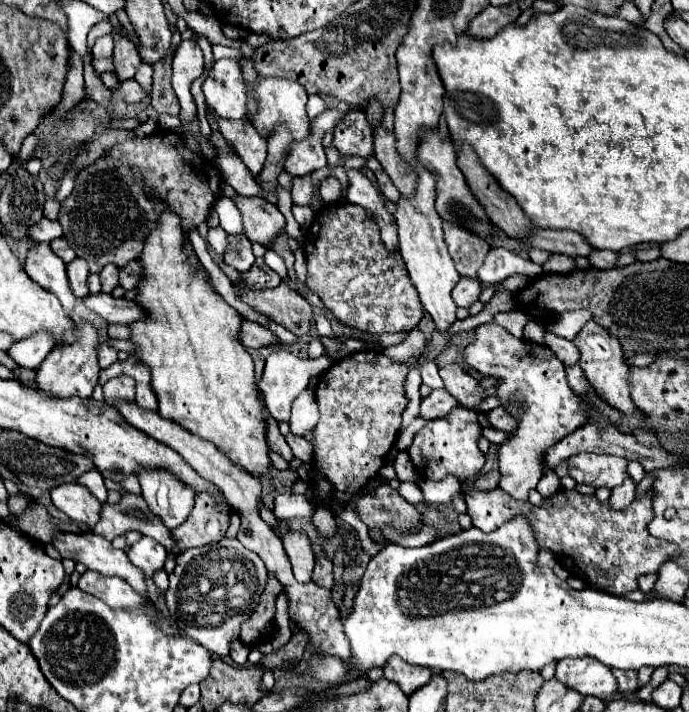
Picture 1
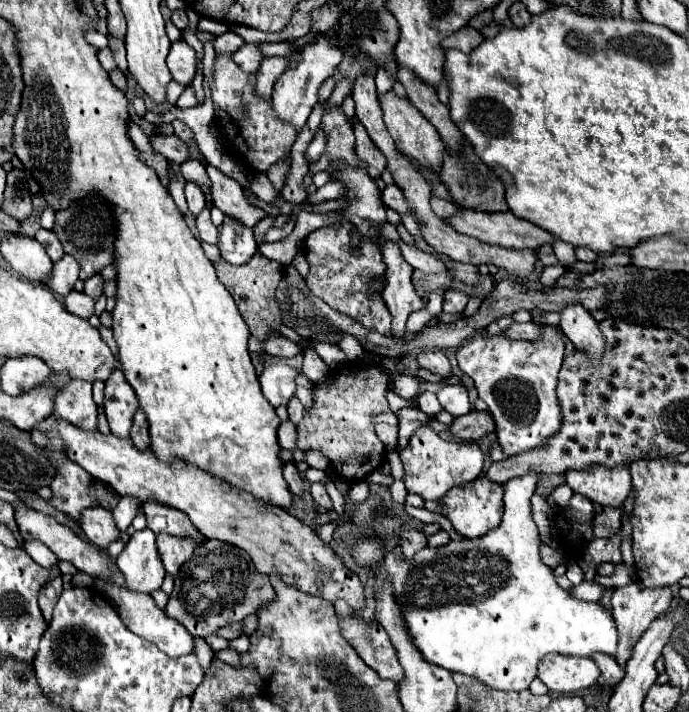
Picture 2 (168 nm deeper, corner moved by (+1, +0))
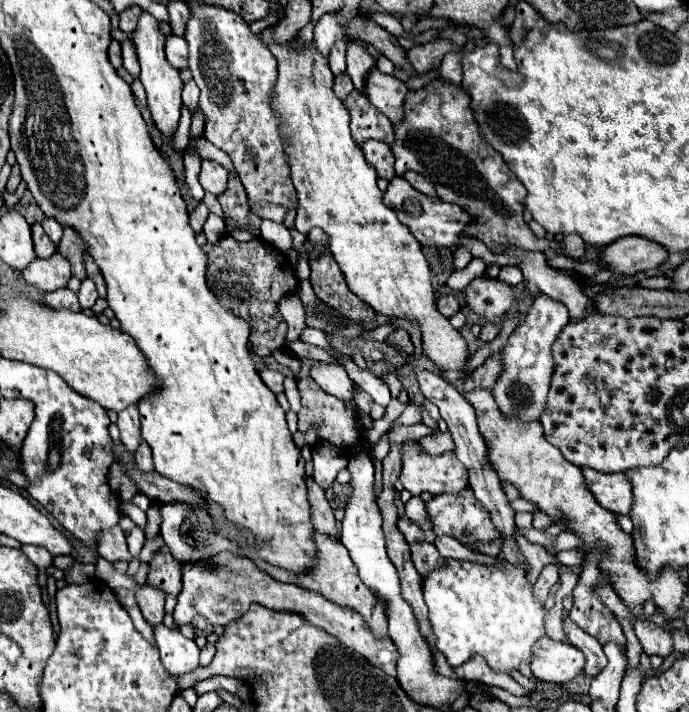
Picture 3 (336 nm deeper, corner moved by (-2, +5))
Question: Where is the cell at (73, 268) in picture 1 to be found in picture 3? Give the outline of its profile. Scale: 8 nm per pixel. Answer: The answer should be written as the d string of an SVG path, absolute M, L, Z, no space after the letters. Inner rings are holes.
M55 252L51 258L33 260L23 270L23 278L29 286L43 292L51 292L51 290L59 290L67 286L71 278L71 270L69 270L67 260Z

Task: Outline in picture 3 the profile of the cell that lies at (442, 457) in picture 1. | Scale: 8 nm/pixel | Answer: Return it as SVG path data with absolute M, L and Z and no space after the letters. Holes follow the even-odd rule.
M407 442L403 446L403 472L399 476L405 490L413 494L431 492L461 492L467 488L467 468L459 464L455 452L445 452L443 456L423 456L417 442Z

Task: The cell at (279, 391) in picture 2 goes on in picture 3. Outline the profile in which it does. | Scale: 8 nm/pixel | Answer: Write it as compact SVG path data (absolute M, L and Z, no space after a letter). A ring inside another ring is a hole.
M265 368L265 370L259 372L259 376L261 376L261 380L267 384L267 388L269 388L273 394L283 392L283 380L285 380L285 376L283 376L281 372Z

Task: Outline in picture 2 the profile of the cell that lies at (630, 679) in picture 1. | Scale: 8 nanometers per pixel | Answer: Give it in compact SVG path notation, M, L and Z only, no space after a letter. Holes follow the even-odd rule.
M600 653L600 657L592 657L594 661L596 661L596 665L600 667L600 671L602 671L602 675L600 675L600 681L598 681L598 685L600 687L616 687L622 679L624 679L624 669L616 663L616 659L614 657L604 657L602 653Z

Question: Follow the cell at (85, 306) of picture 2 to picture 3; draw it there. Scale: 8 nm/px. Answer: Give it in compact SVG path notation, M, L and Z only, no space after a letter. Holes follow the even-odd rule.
M61 288L61 290L55 290L55 292L47 292L43 296L43 304L47 308L53 308L53 310L65 308L65 310L71 310L71 312L81 312L77 294L71 292L69 288Z

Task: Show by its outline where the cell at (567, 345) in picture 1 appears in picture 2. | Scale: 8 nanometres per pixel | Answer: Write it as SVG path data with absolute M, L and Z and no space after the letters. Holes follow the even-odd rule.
M514 323L510 329L504 331L504 335L512 337L512 339L534 341L534 339L542 337L542 327L536 325L536 323Z

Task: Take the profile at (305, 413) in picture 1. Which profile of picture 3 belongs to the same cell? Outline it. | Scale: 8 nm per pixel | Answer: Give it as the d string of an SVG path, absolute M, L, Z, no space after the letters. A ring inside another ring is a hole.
M293 376L285 378L285 396L287 396L289 404L291 404L291 410L293 410L293 412L299 412L299 408L301 408L301 402L299 402L299 390L297 390L297 380L295 380Z

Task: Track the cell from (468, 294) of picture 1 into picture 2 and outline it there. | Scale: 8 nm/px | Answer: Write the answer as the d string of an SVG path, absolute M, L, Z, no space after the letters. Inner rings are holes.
M448 289L444 293L444 313L462 313L468 303L468 295L456 289Z

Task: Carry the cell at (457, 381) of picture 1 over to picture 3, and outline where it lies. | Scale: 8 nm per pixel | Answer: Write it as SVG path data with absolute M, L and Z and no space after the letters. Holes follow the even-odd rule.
M395 330L387 336L387 340L397 348L397 350L403 350L407 354L413 354L413 342L409 338L409 334L405 330Z

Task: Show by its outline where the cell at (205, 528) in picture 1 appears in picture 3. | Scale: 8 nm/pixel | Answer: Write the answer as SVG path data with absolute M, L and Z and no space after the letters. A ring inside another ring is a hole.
M163 546L159 552L155 552L155 556L149 564L151 564L151 570L147 576L147 584L163 590L165 594L177 596L181 592L181 566L183 564L179 564L167 552L167 546Z

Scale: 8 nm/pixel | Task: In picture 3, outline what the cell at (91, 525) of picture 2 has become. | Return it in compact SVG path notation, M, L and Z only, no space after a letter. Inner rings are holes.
M111 528L107 532L101 532L97 552L99 552L99 556L107 558L109 562L119 562L119 560L131 562L133 560L133 556L127 550L125 534L121 528Z

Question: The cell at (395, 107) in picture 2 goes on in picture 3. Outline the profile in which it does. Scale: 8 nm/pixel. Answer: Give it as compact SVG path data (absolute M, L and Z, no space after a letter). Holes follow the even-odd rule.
M373 66L365 78L365 90L369 102L379 108L391 122L399 122L403 118L403 100L407 86L401 80L383 74L377 66Z

